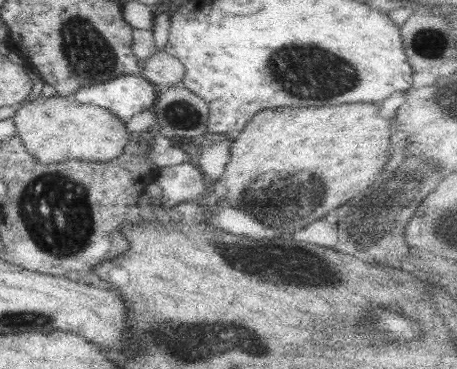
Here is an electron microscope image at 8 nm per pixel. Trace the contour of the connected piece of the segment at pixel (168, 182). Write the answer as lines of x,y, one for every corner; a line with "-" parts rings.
182,162
176,166
160,167
158,177
154,184
162,189
162,194
157,202
172,209
182,202
200,202
206,192
206,180
201,169
192,163

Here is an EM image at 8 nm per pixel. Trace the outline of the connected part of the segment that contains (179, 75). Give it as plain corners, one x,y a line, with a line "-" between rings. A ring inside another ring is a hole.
164,49
157,50
152,56
141,62
141,65
143,67
142,76
155,87
178,85
184,78
184,64

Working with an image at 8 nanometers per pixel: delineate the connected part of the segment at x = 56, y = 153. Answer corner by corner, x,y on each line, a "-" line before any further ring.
54,95
40,97
22,104
13,116
17,135
26,150
44,164
56,164
66,160
108,162
118,158
130,142
126,123
118,120
112,112
82,104
72,98

